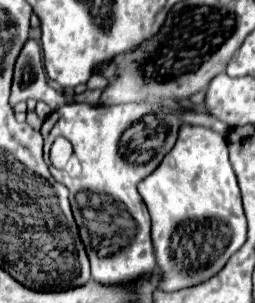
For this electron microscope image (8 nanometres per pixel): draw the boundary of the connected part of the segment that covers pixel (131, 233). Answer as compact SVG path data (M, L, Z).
M66 104L44 120L40 130L44 136L44 156L48 156L52 142L64 136L72 142L74 156L82 164L80 176L56 170L52 164L50 172L70 190L72 212L90 258L94 282L102 286L124 286L150 276L154 268L150 216L136 186L174 148L180 126L180 116L156 114L142 104Z

